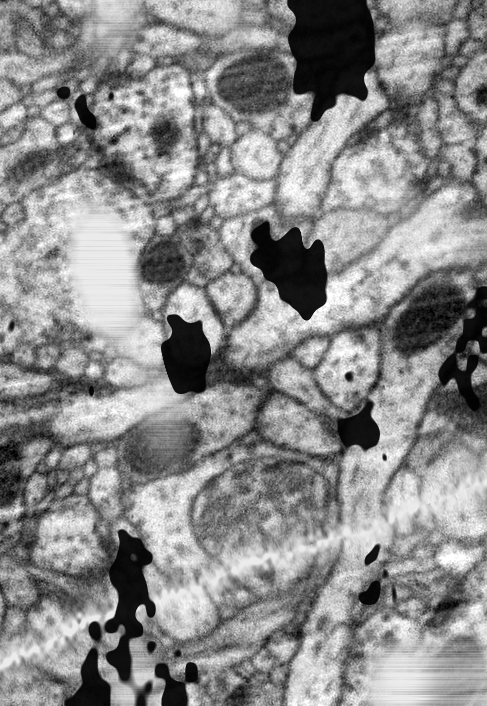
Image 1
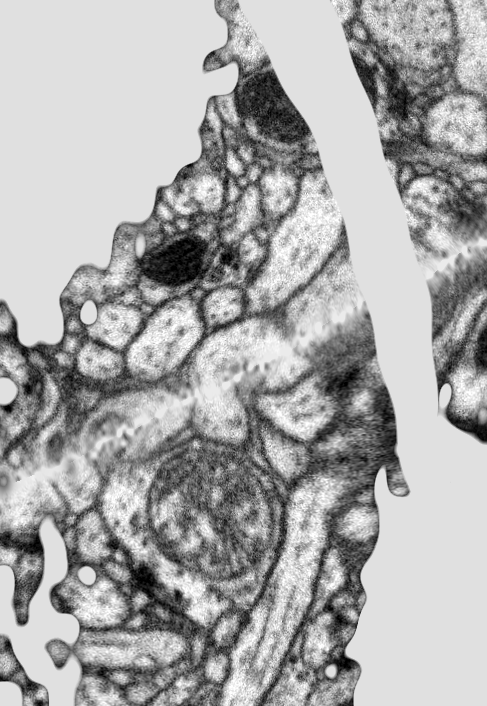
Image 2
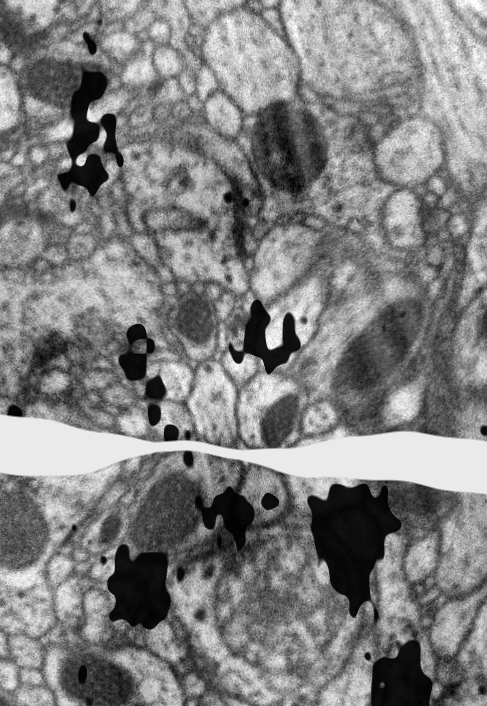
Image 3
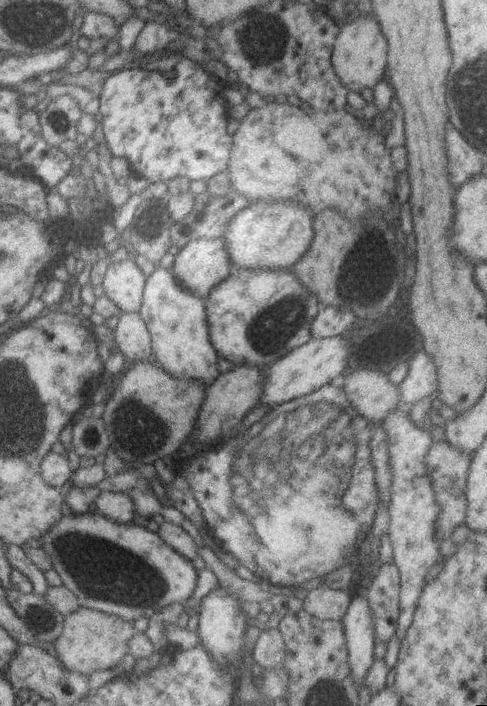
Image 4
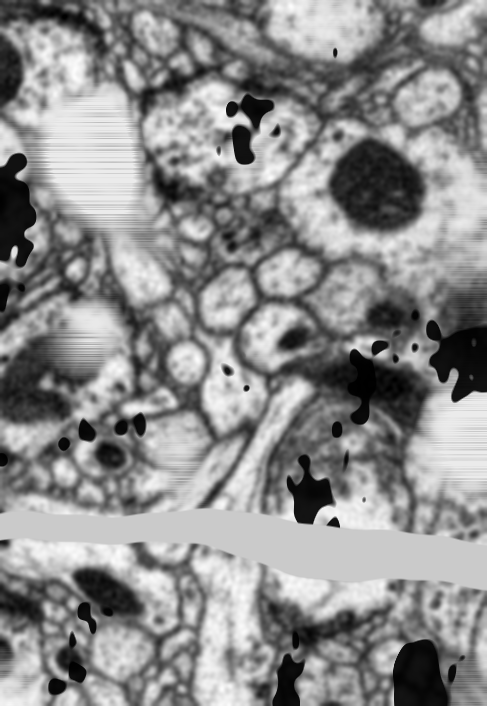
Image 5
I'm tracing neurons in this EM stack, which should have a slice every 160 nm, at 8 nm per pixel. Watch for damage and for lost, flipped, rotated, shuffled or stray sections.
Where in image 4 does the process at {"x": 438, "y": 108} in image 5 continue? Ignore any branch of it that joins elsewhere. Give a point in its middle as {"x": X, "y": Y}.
{"x": 359, "y": 55}

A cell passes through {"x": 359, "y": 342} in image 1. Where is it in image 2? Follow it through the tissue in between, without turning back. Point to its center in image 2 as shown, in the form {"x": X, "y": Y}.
{"x": 300, "y": 412}

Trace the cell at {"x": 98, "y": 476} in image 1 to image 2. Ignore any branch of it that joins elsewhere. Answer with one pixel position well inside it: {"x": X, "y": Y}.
{"x": 81, "y": 487}

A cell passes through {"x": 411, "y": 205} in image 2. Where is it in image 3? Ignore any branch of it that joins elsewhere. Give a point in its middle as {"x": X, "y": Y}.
{"x": 404, "y": 217}

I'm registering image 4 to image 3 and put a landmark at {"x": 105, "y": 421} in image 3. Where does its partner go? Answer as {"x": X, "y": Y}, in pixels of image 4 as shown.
{"x": 83, "y": 336}

